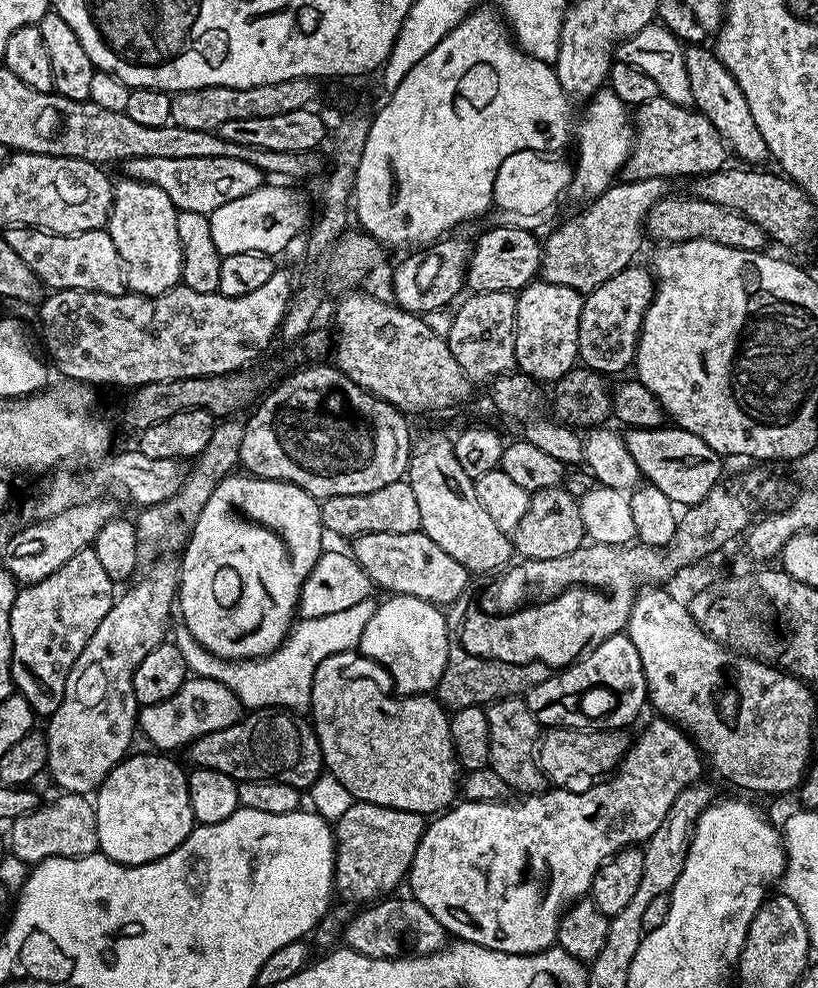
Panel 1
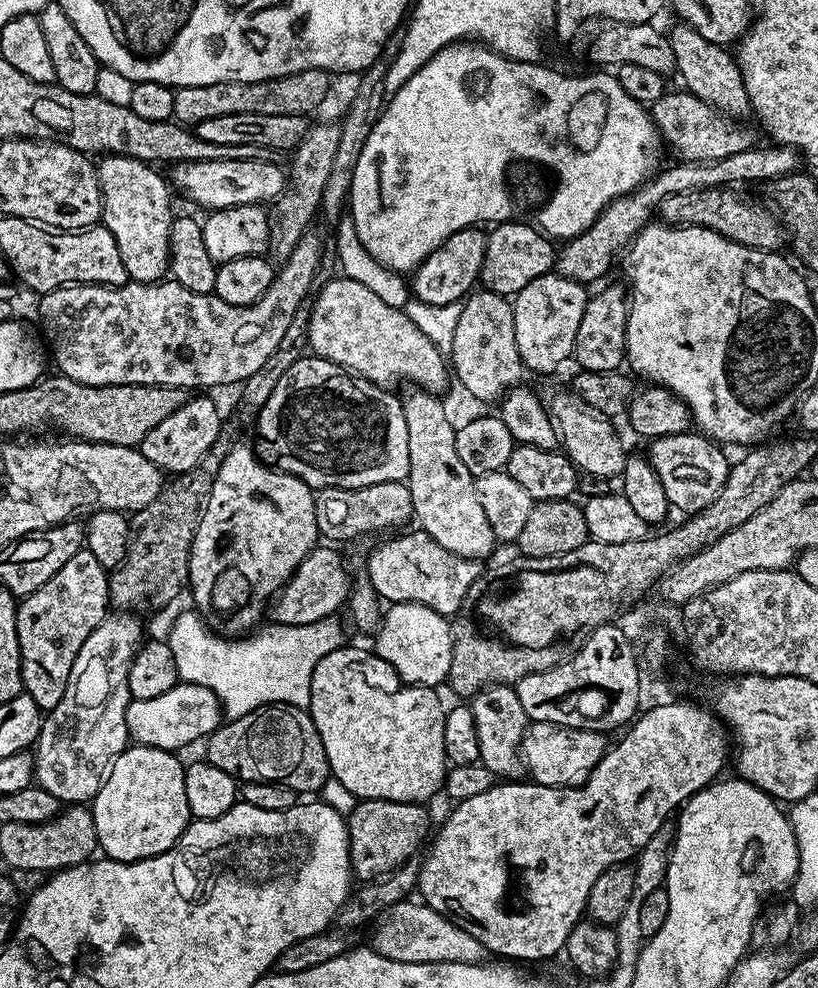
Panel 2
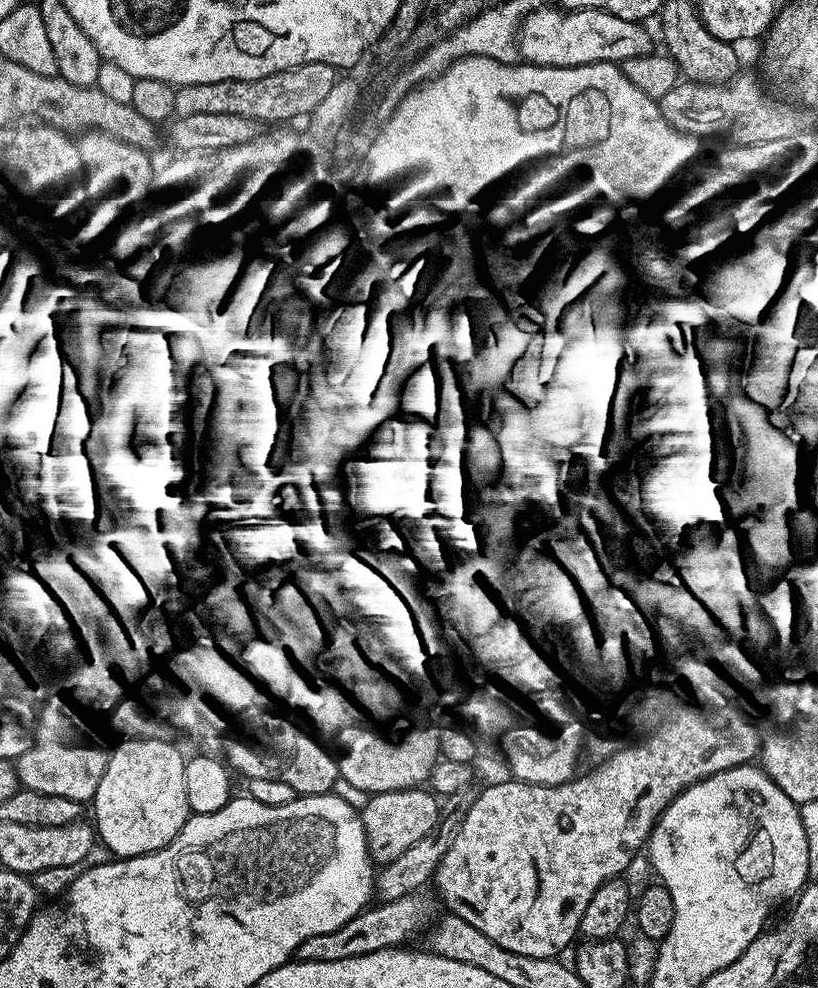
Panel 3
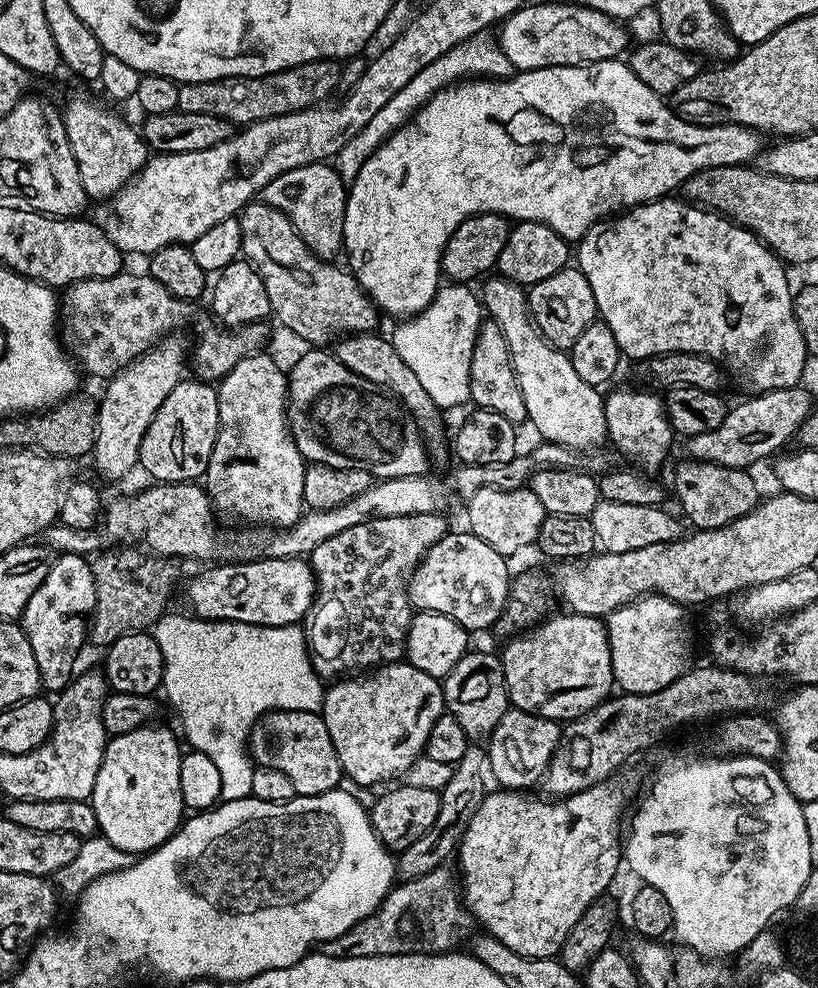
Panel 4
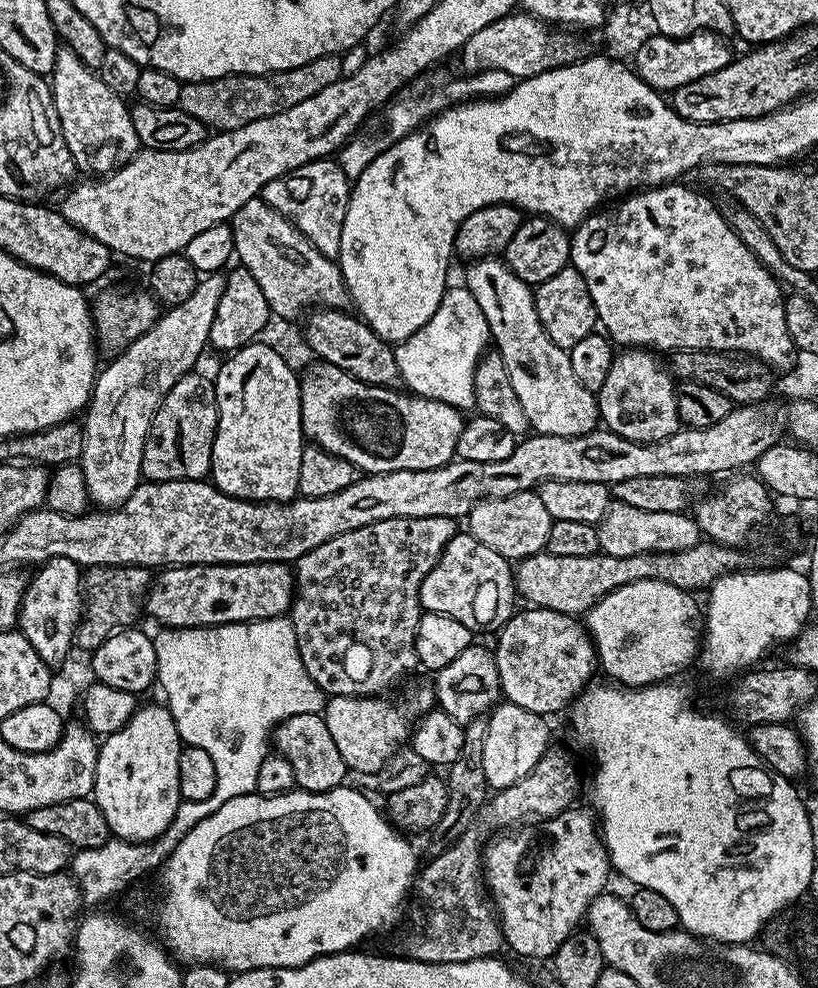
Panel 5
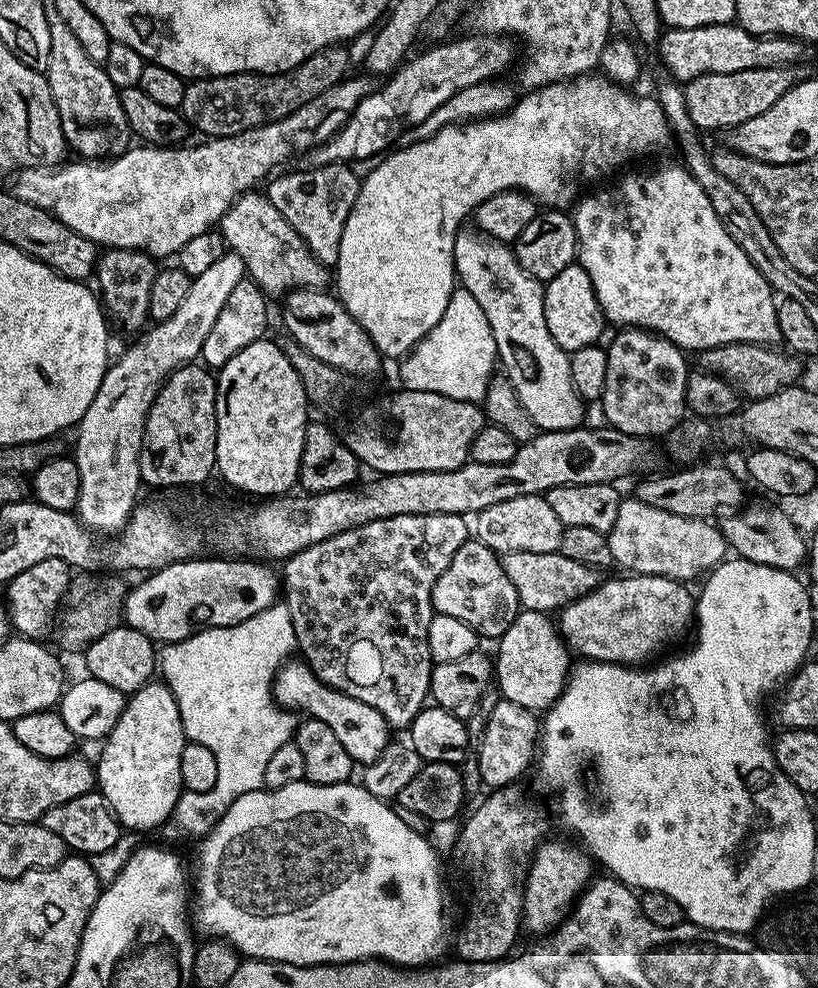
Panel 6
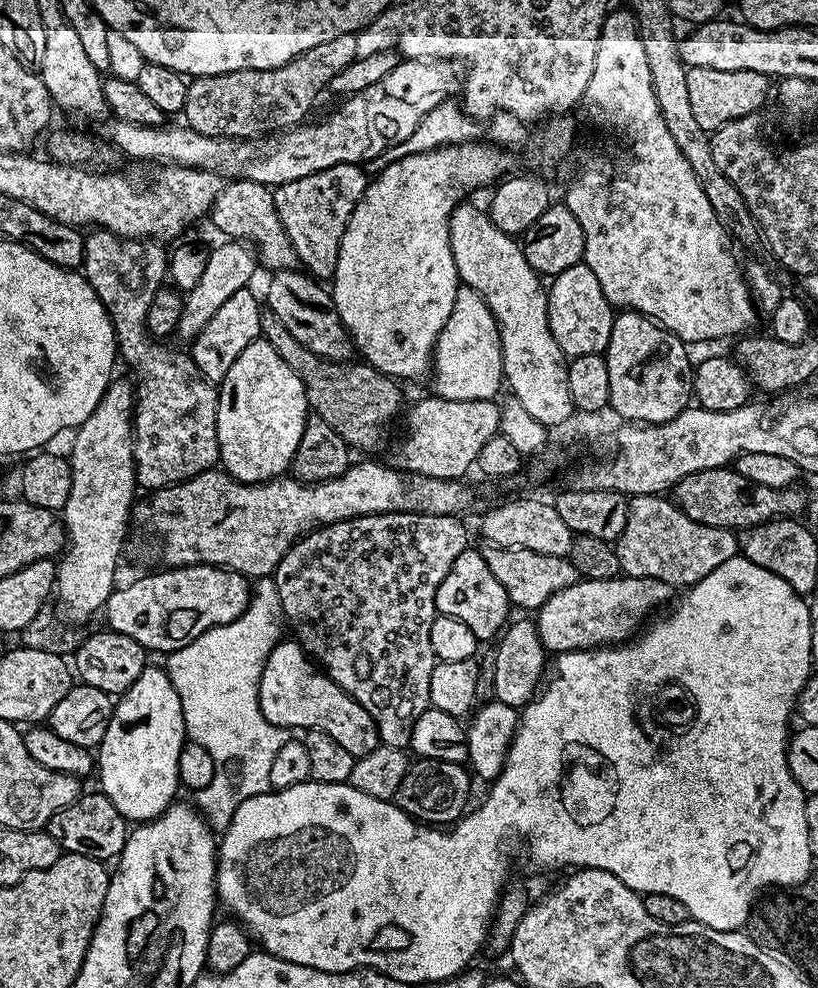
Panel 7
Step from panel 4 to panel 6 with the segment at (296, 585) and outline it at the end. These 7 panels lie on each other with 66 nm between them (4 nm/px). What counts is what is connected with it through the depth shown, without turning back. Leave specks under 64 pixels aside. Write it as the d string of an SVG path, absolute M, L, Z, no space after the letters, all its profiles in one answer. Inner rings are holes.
M252 558L204 559L180 560L157 568L145 575L137 588L129 587L124 599L123 623L163 646L182 642L203 628L241 624L277 603L282 584L267 563Z

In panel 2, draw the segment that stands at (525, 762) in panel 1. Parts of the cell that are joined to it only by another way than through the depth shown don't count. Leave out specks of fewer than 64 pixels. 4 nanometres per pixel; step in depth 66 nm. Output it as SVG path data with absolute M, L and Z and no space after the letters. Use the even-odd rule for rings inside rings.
M492 684L471 697L470 707L478 730L479 763L492 771L496 778L503 778L508 782L519 781L526 772L520 758L520 743L530 721L526 710L522 710L522 702L518 702L515 687L511 684Z

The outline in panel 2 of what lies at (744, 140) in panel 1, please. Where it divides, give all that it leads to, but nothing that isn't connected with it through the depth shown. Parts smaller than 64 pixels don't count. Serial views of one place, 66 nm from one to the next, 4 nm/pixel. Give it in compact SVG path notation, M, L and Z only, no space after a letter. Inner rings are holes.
M676 22L672 32L667 33L667 38L670 50L674 50L675 75L684 79L683 87L687 91L693 92L695 96L702 98L702 102L706 102L711 108L717 108L729 118L744 118L744 115L749 115L750 105L742 70L736 65L735 55L725 45L702 38L702 34L694 30L694 26L683 22Z

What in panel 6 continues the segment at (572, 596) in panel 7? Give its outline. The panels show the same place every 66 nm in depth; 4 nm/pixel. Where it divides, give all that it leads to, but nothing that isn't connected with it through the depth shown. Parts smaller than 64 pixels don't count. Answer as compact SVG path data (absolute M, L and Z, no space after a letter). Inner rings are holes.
M624 574L622 578L614 578L612 580L605 579L601 581L601 584L596 587L590 594L583 595L582 598L576 599L574 602L566 605L564 609L561 609L558 614L556 622L557 628L560 629L560 634L564 639L564 643L568 645L569 649L576 653L578 652L580 657L586 660L597 660L600 663L612 663L612 664L627 664L629 666L638 666L645 663L646 660L652 657L662 646L674 641L681 630L688 631L691 629L693 622L695 621L695 595L687 589L689 588L683 581L674 579L668 579L662 575L638 575Z

